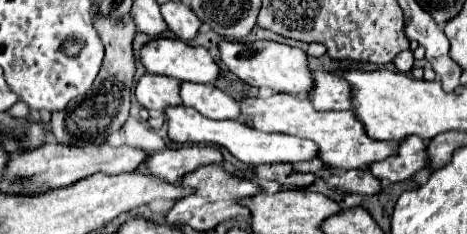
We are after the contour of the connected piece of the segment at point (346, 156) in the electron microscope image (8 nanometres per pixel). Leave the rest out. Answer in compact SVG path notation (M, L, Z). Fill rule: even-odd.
M275 93L267 99L261 97L243 97L239 99L239 107L241 107L241 121L247 123L249 127L255 127L257 131L267 131L267 133L287 133L287 135L295 135L301 139L311 139L317 147L319 153L317 157L331 169L365 169L369 163L381 161L387 155L395 153L395 145L389 141L377 141L367 137L367 133L363 131L363 125L355 119L355 115L351 115L351 111L315 111L311 107L311 103L307 103L307 99L297 97L297 95L289 95L289 93Z

